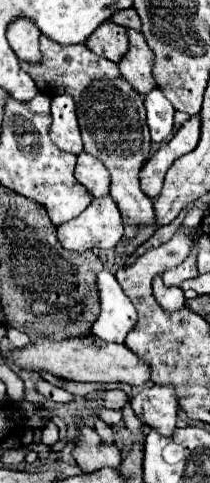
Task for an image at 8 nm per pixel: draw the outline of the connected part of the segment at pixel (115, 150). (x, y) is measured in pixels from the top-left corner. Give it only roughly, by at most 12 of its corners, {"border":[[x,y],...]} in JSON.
{"border":[[41,35],[21,67],[47,97],[73,97],[85,151],[135,231],[157,227],[139,171],[143,97],[83,43]]}

